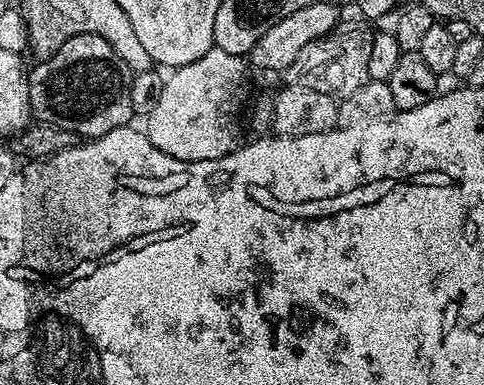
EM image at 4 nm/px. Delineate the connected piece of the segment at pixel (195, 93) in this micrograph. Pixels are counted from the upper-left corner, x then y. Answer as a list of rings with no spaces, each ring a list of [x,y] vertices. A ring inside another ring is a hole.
[[[218,48],[189,64],[174,67],[163,79],[159,103],[145,115],[148,140],[161,152],[186,162],[217,160],[239,149],[243,134],[239,117],[247,102],[247,70],[244,55]]]

